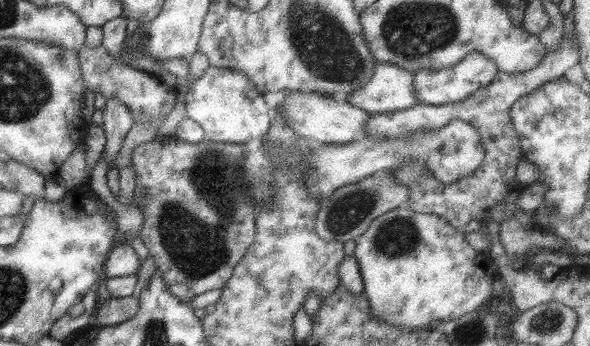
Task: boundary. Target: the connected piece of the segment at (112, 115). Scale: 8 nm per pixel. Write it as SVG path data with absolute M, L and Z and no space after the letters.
M116 99L106 101L101 112L101 127L104 129L104 137L106 137L103 158L107 162L108 169L115 168L116 152L120 150L120 145L122 145L126 133L130 131L132 123L132 114L120 101L116 101Z

